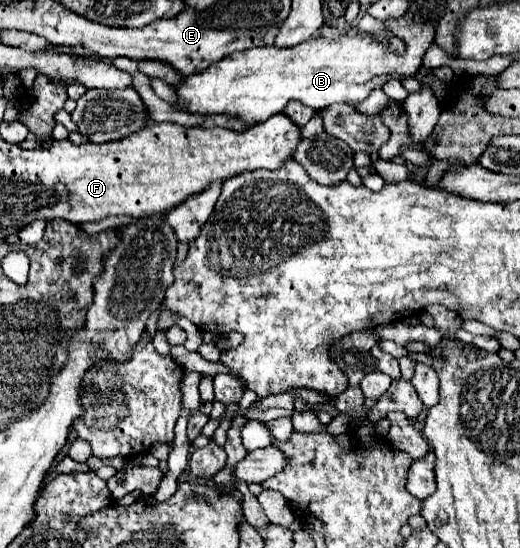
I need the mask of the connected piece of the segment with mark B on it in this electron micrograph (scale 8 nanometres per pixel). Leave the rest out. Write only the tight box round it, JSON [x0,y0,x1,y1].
[173,17,435,125]

